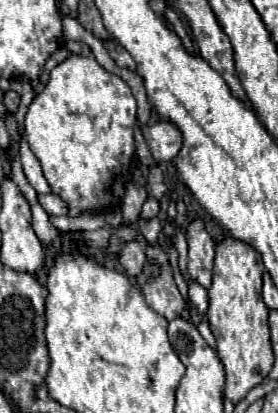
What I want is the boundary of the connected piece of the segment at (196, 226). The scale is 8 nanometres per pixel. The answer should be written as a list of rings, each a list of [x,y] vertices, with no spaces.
[[[193,219],[187,225],[187,245],[189,245],[189,255],[187,255],[187,271],[193,281],[203,285],[205,289],[211,285],[211,275],[213,275],[213,239],[205,229],[203,219]]]

